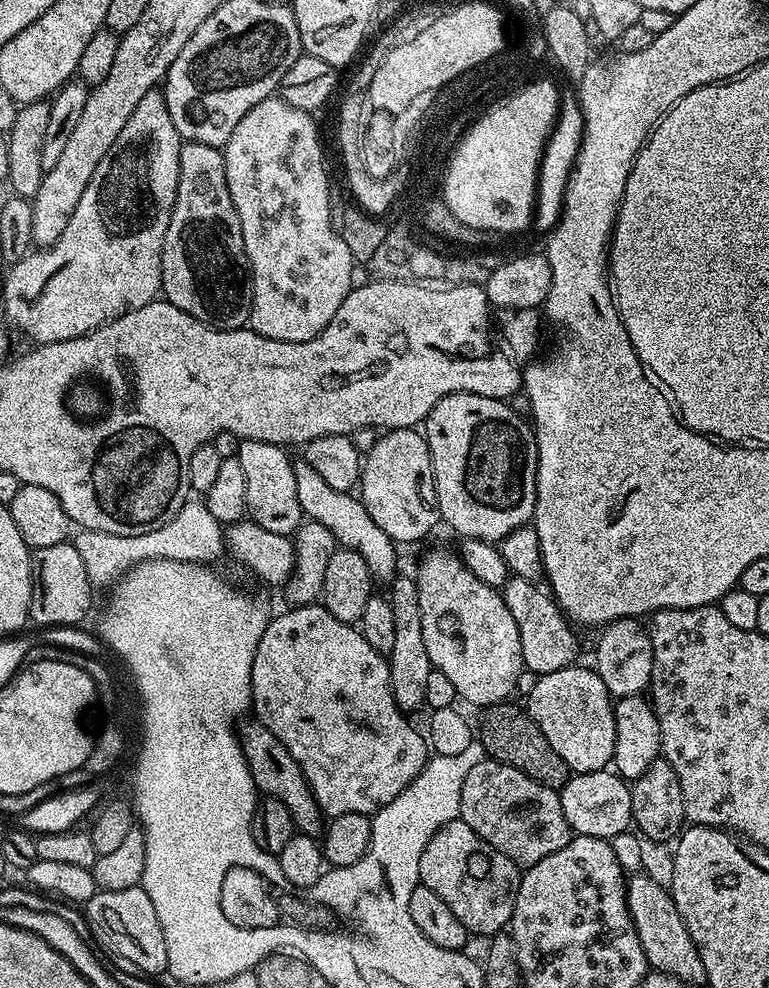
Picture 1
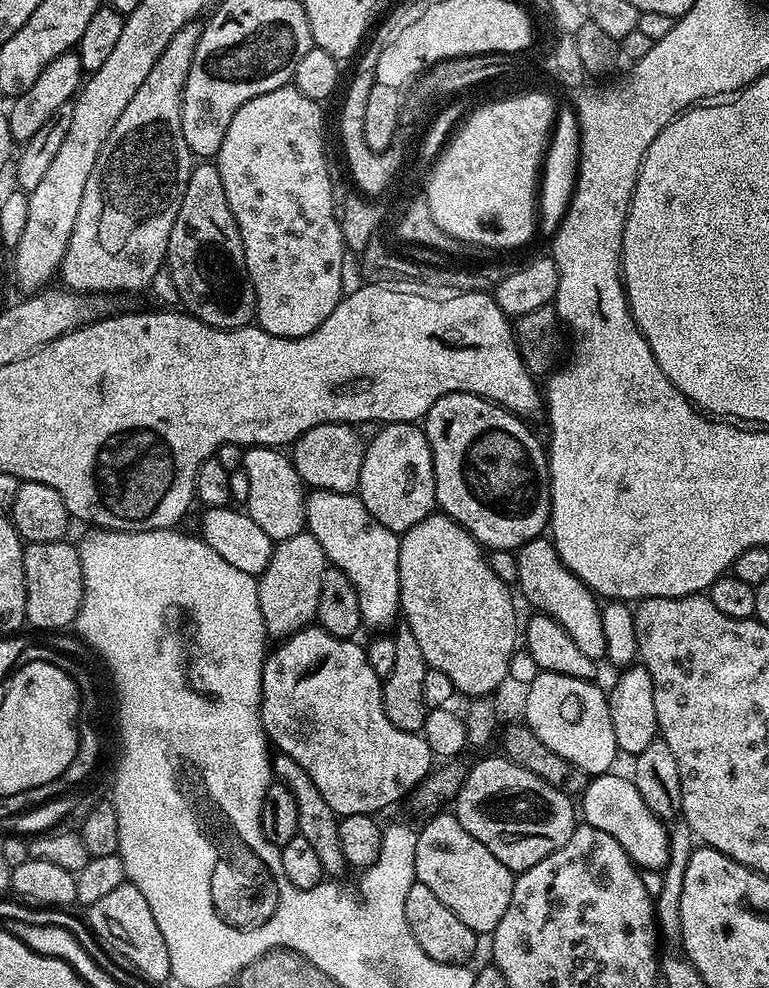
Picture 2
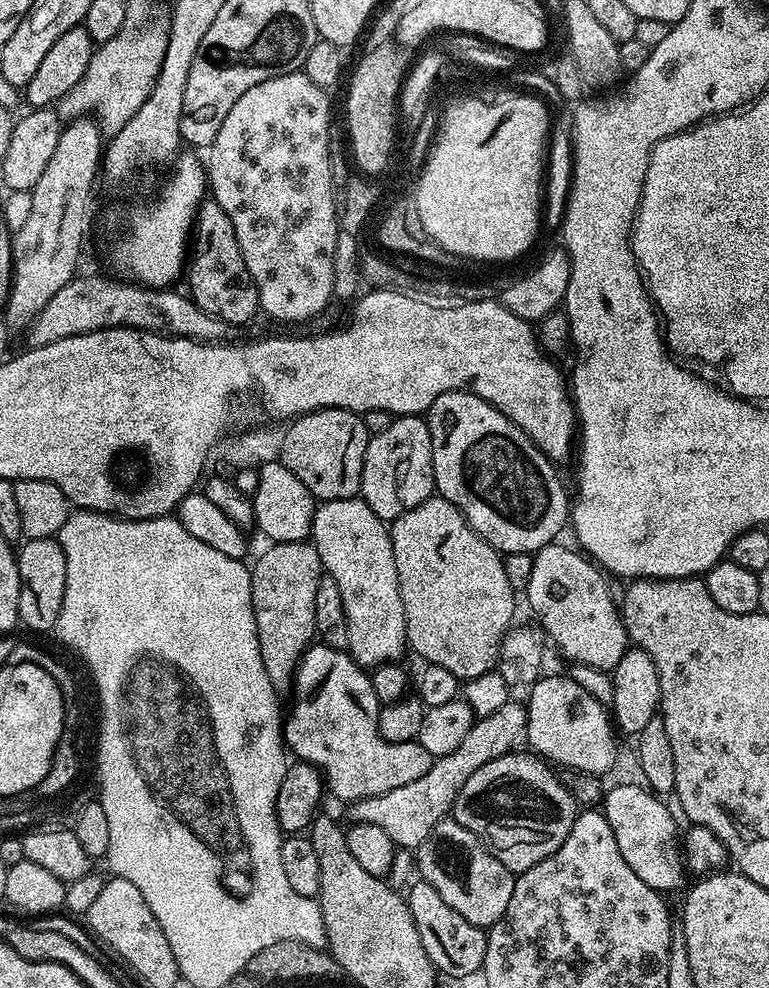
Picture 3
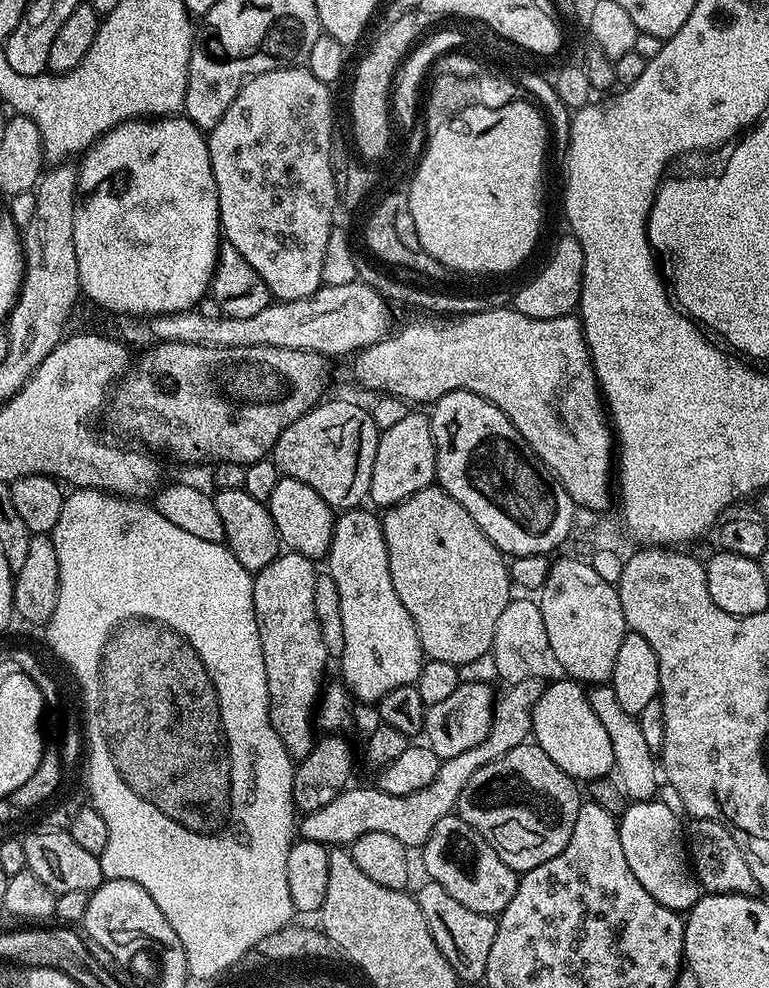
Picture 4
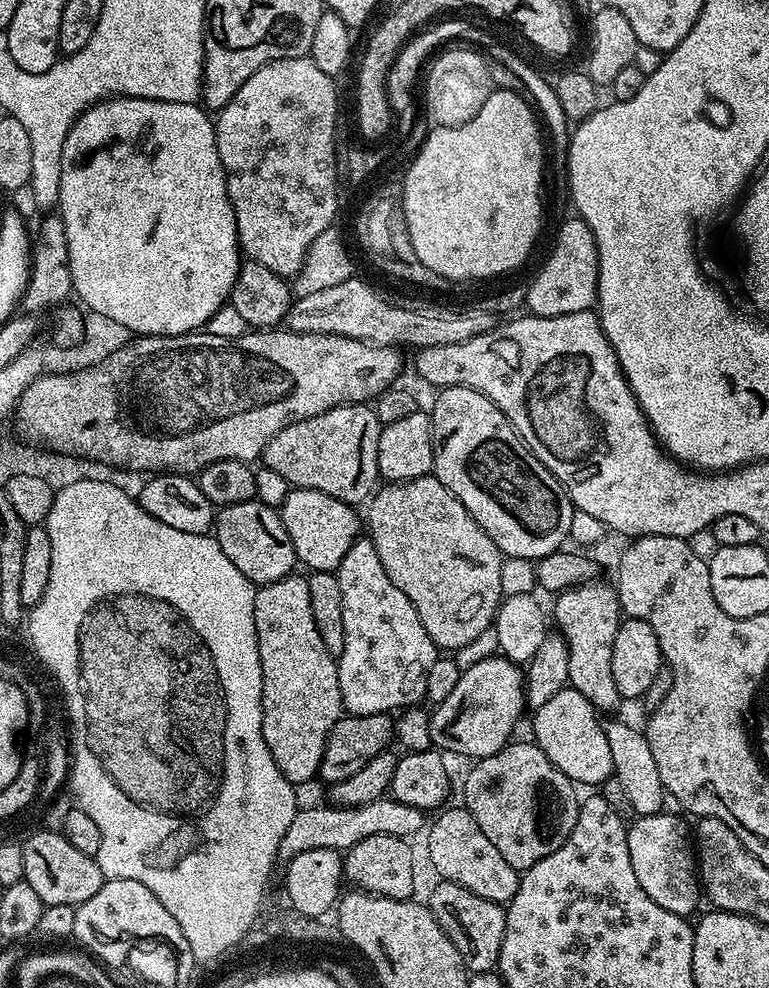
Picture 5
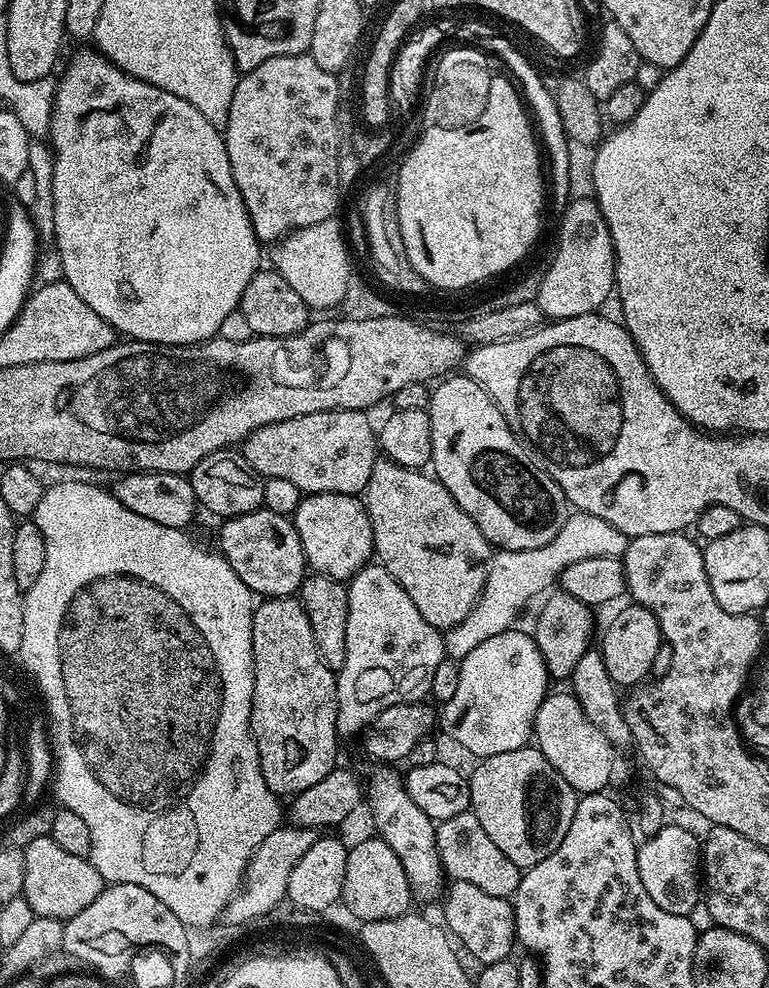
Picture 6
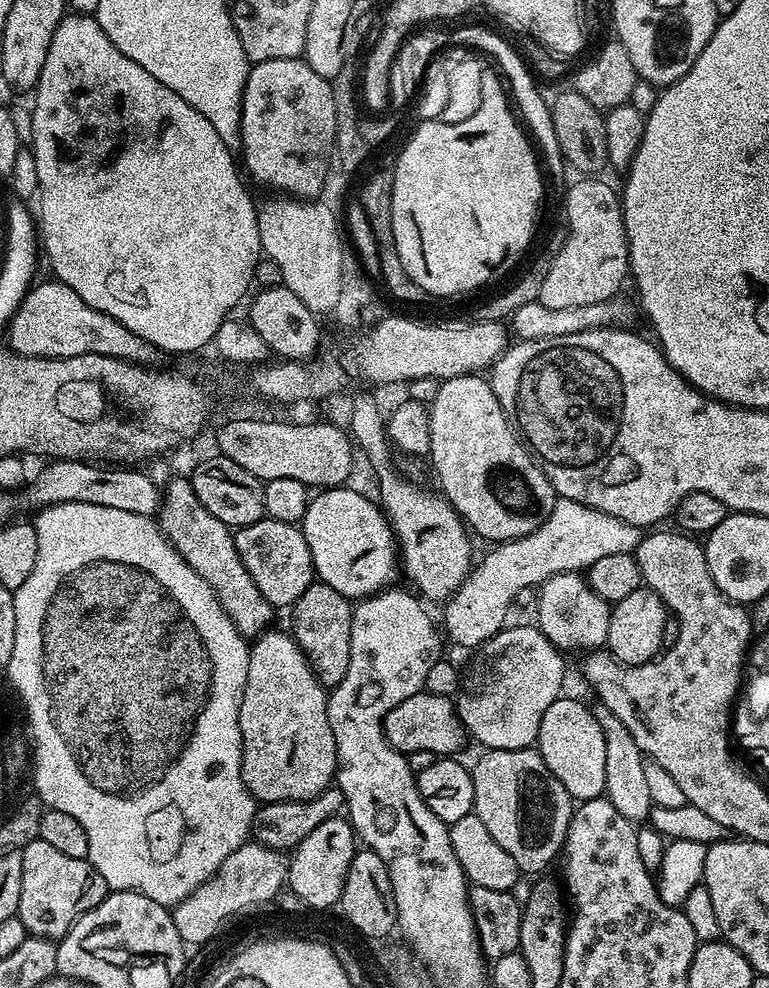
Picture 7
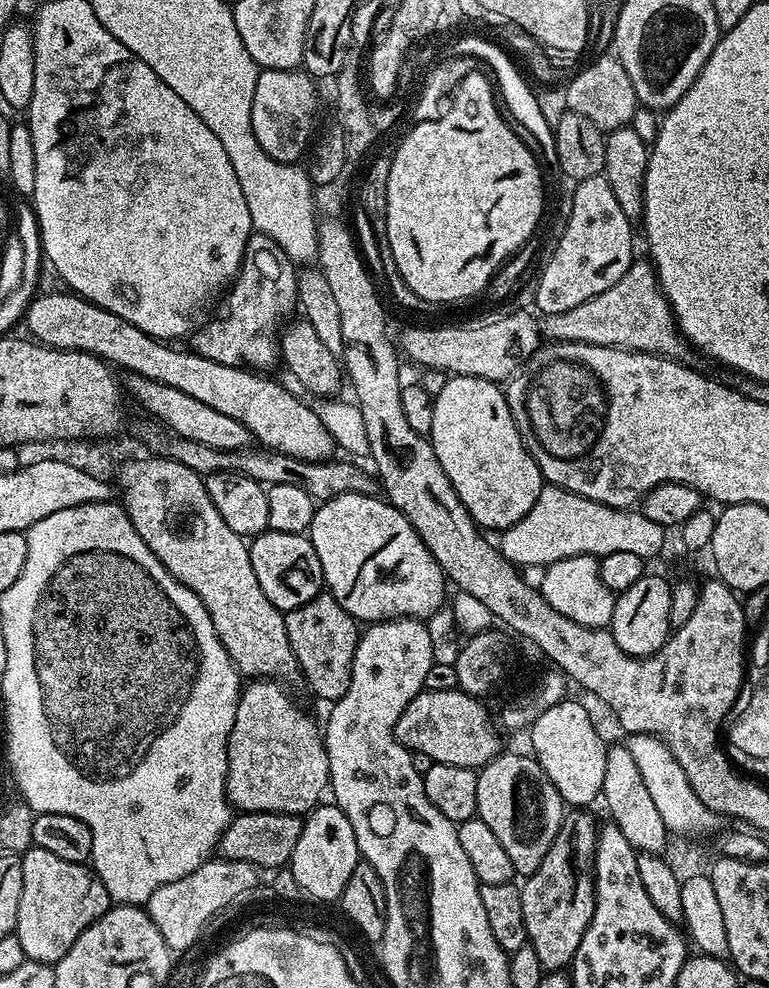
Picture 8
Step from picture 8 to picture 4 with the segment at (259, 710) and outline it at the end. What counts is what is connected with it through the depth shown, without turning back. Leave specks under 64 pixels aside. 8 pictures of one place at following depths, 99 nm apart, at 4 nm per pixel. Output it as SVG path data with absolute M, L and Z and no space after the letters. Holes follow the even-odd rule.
M284 550L274 558L274 562L270 562L270 566L266 566L262 571L255 573L252 582L252 589L254 590L254 614L258 622L258 634L262 642L262 662L266 666L266 686L268 687L268 713L270 714L270 722L274 726L274 734L278 734L278 738L282 738L282 746L286 746L286 750L294 758L310 754L310 750L312 749L314 743L312 724L314 728L314 717L318 712L318 701L322 695L322 689L326 684L324 671L327 670L328 663L330 663L330 657L326 650L326 642L322 642L322 630L318 626L318 614L314 614L314 586L316 585L316 577L318 575L318 569L316 567L317 565L308 556Z

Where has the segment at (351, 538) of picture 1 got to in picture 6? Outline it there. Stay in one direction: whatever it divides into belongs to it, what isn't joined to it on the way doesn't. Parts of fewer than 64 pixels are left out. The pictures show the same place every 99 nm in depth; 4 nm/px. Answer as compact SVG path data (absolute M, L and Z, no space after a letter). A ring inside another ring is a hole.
M369 562L347 581L348 590L348 613L346 614L346 662L344 667L339 669L336 677L336 689L338 690L338 718L336 719L336 730L341 737L353 736L359 737L367 728L368 723L378 714L382 714L382 710L386 710L395 704L403 704L405 702L420 702L431 693L432 683L434 682L434 670L438 670L438 662L442 662L446 657L444 654L444 632L439 628L430 626L430 622L426 622L426 618L422 618L422 614L418 614L418 606L414 606L414 602L410 602L410 594L406 594L406 590L402 590L402 586L398 586L398 582L390 575L390 573L382 567L378 562Z

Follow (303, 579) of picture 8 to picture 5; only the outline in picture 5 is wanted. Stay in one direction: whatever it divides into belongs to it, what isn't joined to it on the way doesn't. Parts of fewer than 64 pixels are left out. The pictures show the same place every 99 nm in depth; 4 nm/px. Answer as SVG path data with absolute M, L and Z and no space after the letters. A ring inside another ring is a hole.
M260 500L223 505L214 516L214 535L218 546L222 546L222 554L226 554L226 558L230 558L230 562L257 586L291 576L295 569L292 567L297 567L294 542L290 542L290 534L286 534L279 511Z

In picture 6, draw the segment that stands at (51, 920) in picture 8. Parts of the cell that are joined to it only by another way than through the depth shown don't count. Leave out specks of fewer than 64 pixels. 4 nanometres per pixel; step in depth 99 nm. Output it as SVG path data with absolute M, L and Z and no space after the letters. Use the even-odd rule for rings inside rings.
M51 835L36 838L24 847L24 861L26 862L26 878L22 895L26 902L30 902L30 910L42 918L58 918L67 921L74 918L74 914L82 914L98 894L102 894L106 881L87 856L69 854L62 850L58 842L52 840Z

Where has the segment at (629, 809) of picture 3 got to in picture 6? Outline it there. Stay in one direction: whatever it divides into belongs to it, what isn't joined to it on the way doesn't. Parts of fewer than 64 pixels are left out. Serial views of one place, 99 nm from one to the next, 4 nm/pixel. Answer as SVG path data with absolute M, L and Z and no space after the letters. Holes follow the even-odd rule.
M669 823L637 847L636 857L642 886L646 886L646 894L654 898L656 905L669 914L691 917L696 903L702 900L702 844L698 836L696 840L694 833Z

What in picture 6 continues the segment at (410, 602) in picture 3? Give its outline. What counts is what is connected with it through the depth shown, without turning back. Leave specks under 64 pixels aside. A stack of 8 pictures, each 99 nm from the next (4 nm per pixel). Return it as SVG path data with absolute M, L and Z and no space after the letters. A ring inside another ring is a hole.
M378 458L374 470L370 470L370 482L366 482L362 493L364 508L368 511L372 527L372 547L375 559L410 594L410 602L418 606L418 614L430 622L430 626L447 630L458 626L466 614L478 602L484 588L488 564L494 555L493 545L478 530L474 518L454 502L450 490L442 486L435 475L424 470L398 466L393 460Z

